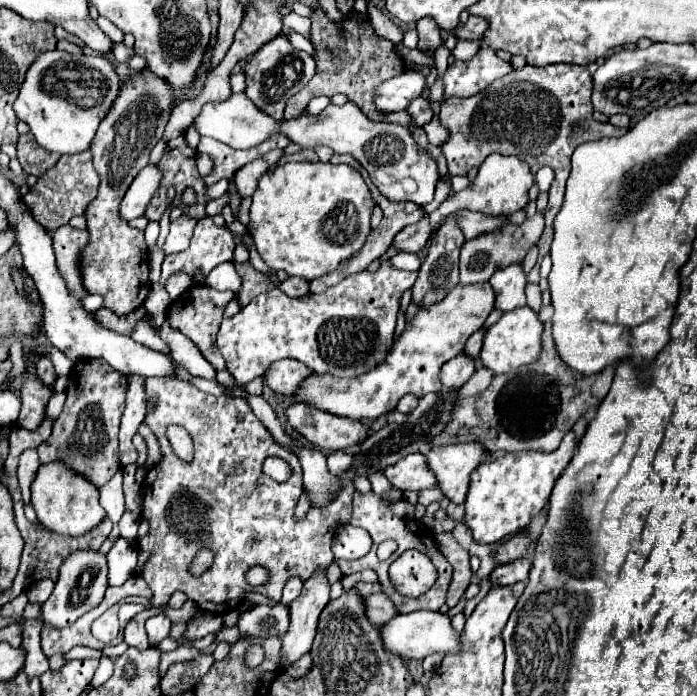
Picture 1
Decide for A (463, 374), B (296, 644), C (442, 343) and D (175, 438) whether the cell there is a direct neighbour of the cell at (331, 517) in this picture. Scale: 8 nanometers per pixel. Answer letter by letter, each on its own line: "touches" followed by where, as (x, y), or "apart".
A: touches (451, 389)
B: touches (314, 572)
C: touches (429, 393)
D: touches (172, 446)

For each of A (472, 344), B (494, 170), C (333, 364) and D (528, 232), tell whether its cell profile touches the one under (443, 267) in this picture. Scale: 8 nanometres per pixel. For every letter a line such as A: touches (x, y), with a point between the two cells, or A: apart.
A: apart
B: touches (443, 220)
C: touches (415, 279)
D: touches (458, 261)

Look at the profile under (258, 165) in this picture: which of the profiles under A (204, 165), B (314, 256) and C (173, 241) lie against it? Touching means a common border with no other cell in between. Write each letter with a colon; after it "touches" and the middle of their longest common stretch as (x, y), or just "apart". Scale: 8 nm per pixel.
A: apart
B: touches (258, 182)
C: apart

